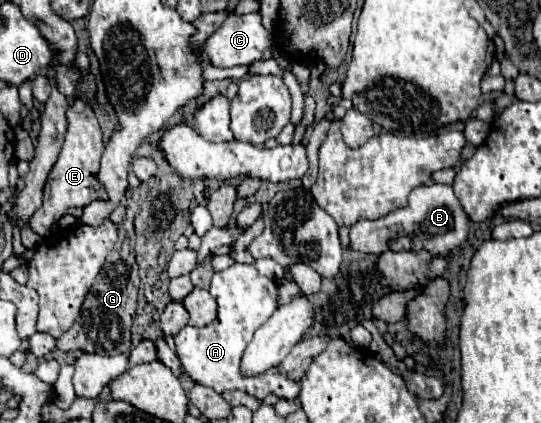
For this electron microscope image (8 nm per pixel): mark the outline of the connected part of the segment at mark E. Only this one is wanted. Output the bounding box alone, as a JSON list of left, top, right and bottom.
[30,99,106,237]

